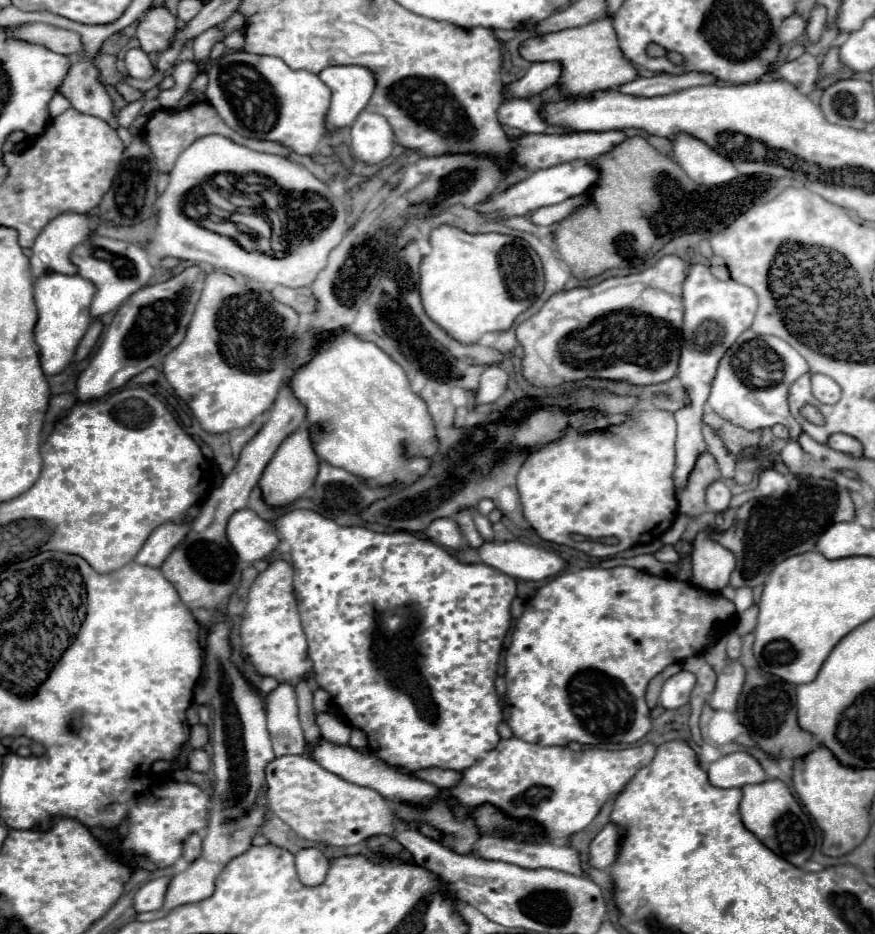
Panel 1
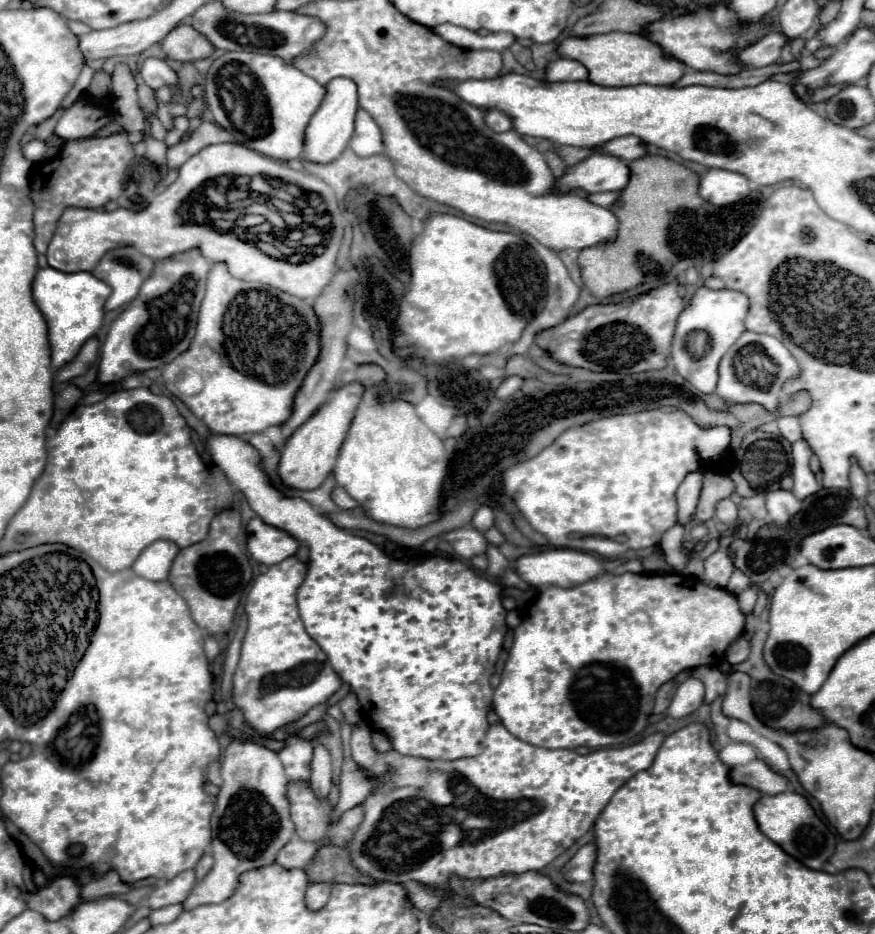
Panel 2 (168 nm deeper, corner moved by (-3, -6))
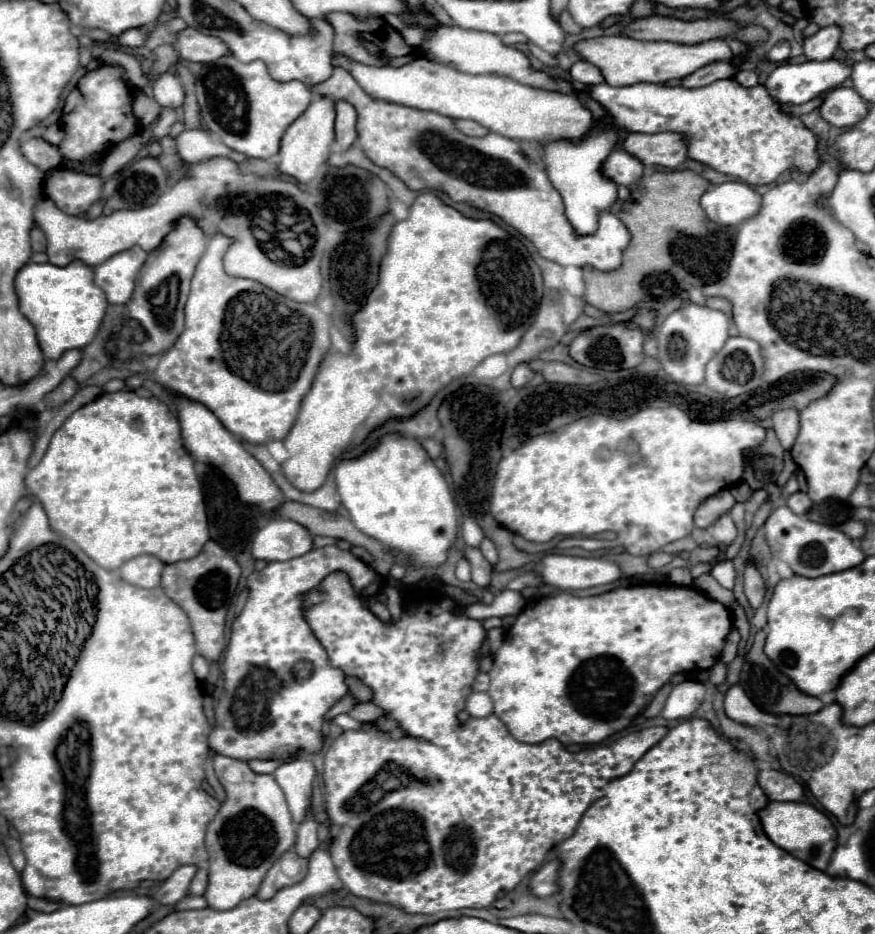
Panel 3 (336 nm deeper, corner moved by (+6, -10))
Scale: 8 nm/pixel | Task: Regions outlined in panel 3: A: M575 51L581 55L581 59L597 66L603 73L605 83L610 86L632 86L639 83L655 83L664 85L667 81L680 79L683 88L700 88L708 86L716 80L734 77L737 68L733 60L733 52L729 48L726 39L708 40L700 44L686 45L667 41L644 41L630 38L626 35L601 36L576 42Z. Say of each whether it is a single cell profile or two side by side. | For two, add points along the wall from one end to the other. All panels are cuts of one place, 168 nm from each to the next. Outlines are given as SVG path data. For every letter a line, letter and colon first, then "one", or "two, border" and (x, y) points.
A: two, border (731, 61), (712, 61), (680, 79)

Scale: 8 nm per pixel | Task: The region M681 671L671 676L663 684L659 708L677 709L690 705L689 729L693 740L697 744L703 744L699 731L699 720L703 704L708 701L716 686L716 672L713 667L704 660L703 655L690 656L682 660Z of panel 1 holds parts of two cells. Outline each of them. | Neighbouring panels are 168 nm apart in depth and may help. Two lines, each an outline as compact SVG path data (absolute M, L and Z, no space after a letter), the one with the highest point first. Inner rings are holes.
M703 655L690 656L682 660L682 670L692 672L696 676L696 684L690 694L690 717L689 729L693 740L697 744L703 744L701 733L699 731L699 720L703 704L708 701L708 696L712 694L716 686L716 672L713 667L704 660Z
M681 669L663 684L659 697L659 708L677 709L688 705L695 684L696 676L692 672Z

